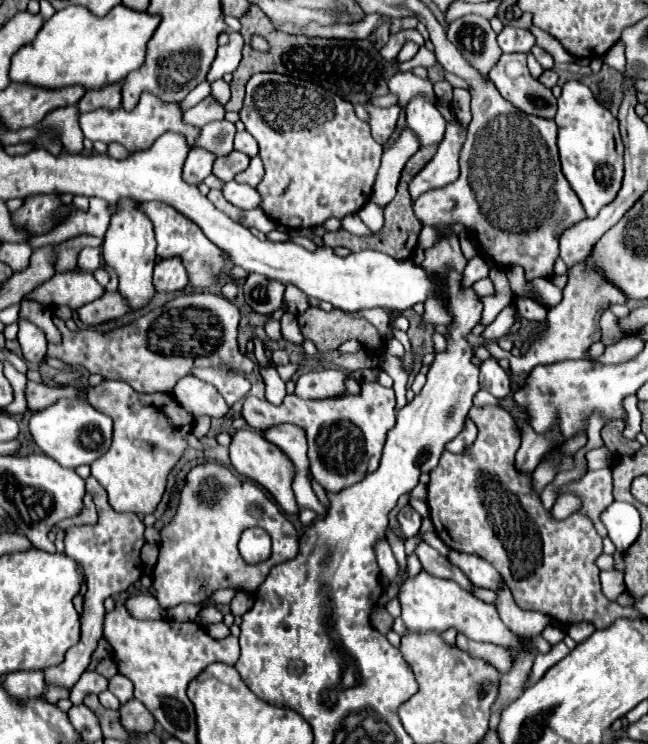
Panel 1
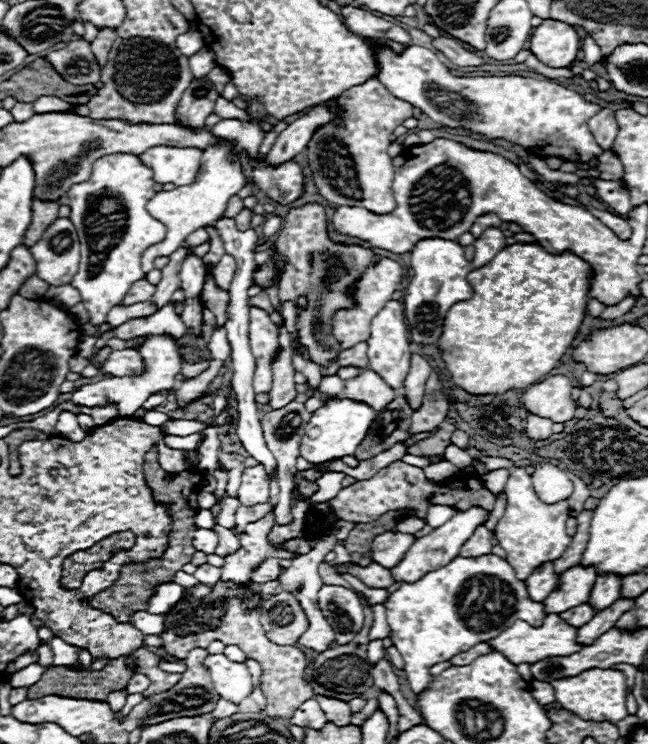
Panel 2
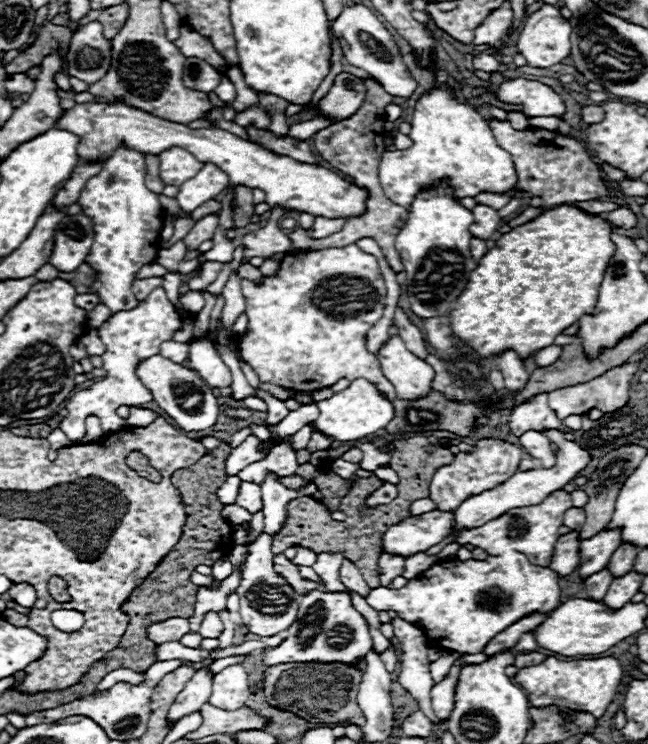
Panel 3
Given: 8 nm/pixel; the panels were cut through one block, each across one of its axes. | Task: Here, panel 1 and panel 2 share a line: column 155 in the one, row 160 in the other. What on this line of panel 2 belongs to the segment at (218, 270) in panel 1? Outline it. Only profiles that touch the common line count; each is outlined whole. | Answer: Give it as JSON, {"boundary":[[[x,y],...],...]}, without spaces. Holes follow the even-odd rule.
{"boundary":[[[208,146],[202,154],[202,166],[198,170],[198,176],[192,184],[188,186],[178,186],[174,190],[168,192],[158,192],[150,202],[148,202],[148,212],[152,218],[160,220],[166,226],[166,238],[158,244],[154,244],[152,248],[146,248],[142,254],[142,270],[148,274],[150,270],[154,270],[154,258],[156,256],[170,256],[172,252],[176,252],[176,248],[180,248],[184,244],[184,238],[194,232],[196,228],[204,228],[214,224],[224,208],[230,196],[238,194],[244,186],[246,180],[240,172],[240,166],[236,162],[232,162],[232,158],[226,156],[228,148],[224,146]]]}

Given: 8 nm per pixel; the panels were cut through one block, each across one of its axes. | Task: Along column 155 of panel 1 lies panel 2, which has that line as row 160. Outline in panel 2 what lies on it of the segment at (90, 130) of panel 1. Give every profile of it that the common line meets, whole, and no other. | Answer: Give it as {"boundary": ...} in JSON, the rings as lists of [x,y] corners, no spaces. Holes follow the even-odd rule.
{"boundary":[[[108,154],[94,162],[92,176],[86,182],[74,184],[68,190],[68,206],[72,208],[70,220],[76,224],[82,248],[80,268],[72,286],[80,292],[92,324],[104,322],[110,308],[124,300],[130,286],[144,278],[140,256],[148,246],[160,242],[164,224],[154,220],[146,210],[148,200],[156,194],[152,186],[152,170],[142,164],[140,156]]]}

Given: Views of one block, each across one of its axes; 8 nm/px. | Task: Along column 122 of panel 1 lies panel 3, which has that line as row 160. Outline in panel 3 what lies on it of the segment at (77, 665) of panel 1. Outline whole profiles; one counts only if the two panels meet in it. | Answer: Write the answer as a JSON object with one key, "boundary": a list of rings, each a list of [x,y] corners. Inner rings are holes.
{"boundary":[[[492,120],[490,128],[500,148],[510,152],[514,160],[520,192],[530,192],[532,196],[540,196],[544,206],[554,206],[574,200],[594,200],[608,194],[598,164],[592,162],[588,152],[574,138],[566,138],[558,132],[548,132],[538,128],[518,132],[510,126],[510,122],[498,122],[498,120]]]}

